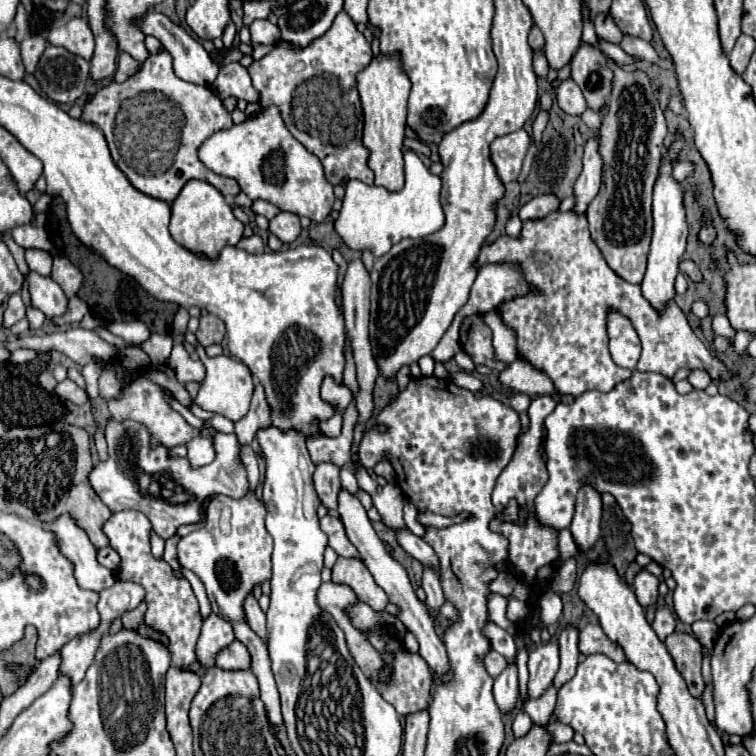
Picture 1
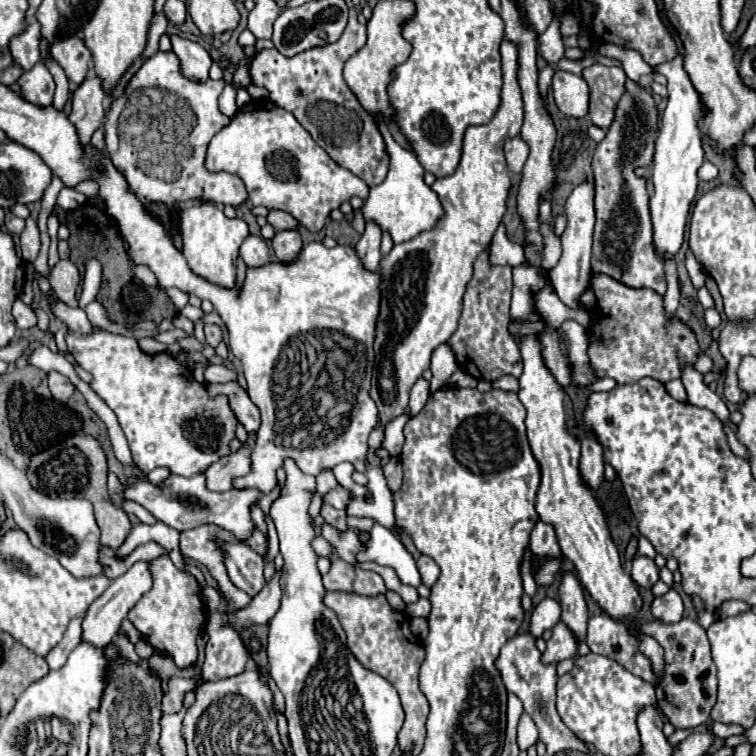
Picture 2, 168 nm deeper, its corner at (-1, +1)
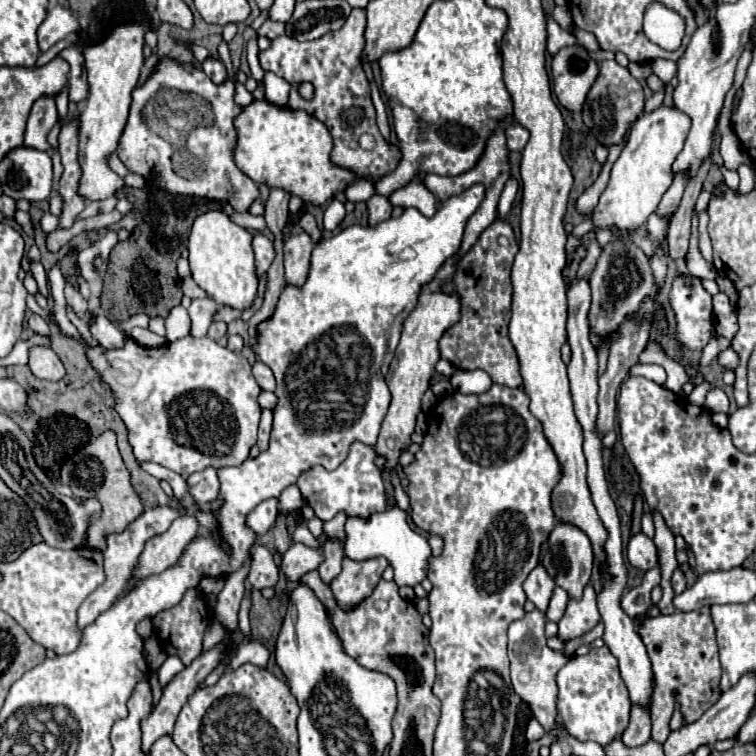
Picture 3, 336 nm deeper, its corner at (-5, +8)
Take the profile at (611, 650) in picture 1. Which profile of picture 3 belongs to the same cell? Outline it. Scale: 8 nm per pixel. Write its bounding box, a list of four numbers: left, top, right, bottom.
[637,610,721,744]

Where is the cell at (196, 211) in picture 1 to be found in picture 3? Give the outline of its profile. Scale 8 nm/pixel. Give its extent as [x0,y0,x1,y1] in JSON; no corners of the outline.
[189,210,257,312]

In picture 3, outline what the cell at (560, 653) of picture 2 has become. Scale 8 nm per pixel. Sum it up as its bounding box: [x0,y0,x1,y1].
[559,586,601,642]

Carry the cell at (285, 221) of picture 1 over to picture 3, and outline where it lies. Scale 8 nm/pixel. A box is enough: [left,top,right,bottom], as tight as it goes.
[283,232,313,288]

